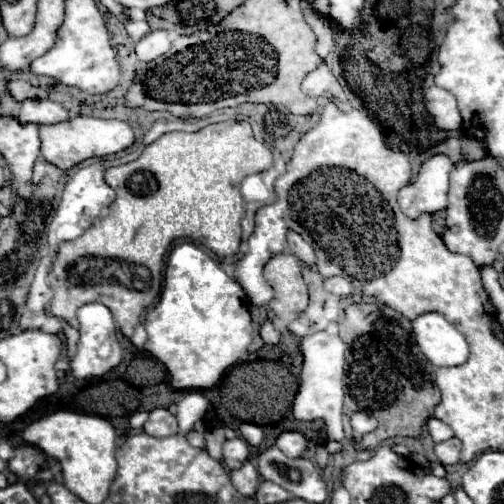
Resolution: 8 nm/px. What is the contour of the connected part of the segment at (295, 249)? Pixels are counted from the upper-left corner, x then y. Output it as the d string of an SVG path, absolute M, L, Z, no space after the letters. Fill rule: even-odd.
M290 231L288 233L288 249L304 263L304 265L308 265L308 267L312 267L314 265L314 261L316 261L316 257L314 257L314 251L312 251L312 247L300 237L300 235L296 235L294 231Z

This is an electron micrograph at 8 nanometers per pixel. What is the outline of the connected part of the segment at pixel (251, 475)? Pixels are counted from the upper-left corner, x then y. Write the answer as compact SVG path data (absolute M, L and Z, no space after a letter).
M250 461L244 463L244 467L232 471L230 479L232 479L232 485L236 487L236 491L244 497L254 497L258 485L260 485L260 475Z

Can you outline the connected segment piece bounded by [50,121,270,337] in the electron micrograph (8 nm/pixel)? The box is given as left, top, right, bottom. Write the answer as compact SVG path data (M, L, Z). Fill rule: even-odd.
M226 121L208 125L196 133L166 133L158 141L148 145L136 161L106 169L104 181L116 191L116 199L104 219L94 223L82 237L60 245L50 273L50 287L54 291L50 311L56 317L62 317L68 325L78 327L76 311L86 303L100 301L112 311L120 331L130 337L134 327L140 323L142 313L158 301L162 283L160 257L164 259L176 237L198 241L218 257L230 257L238 253L242 235L240 219L244 215L240 183L244 177L254 173L254 159L250 159L248 151L270 149L254 139L250 123Z

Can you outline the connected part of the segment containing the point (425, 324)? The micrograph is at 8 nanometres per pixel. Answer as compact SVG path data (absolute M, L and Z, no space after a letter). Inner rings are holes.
M424 313L412 321L416 343L424 357L436 367L458 367L468 361L464 335L442 315Z

